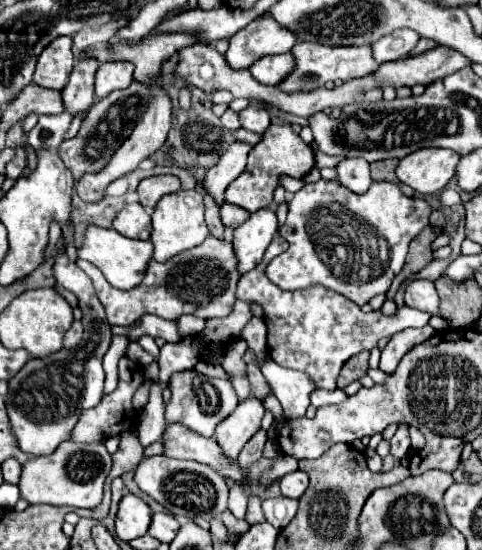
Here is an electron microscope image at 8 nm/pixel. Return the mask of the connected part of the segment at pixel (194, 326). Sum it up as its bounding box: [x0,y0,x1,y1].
[175,314,203,338]

